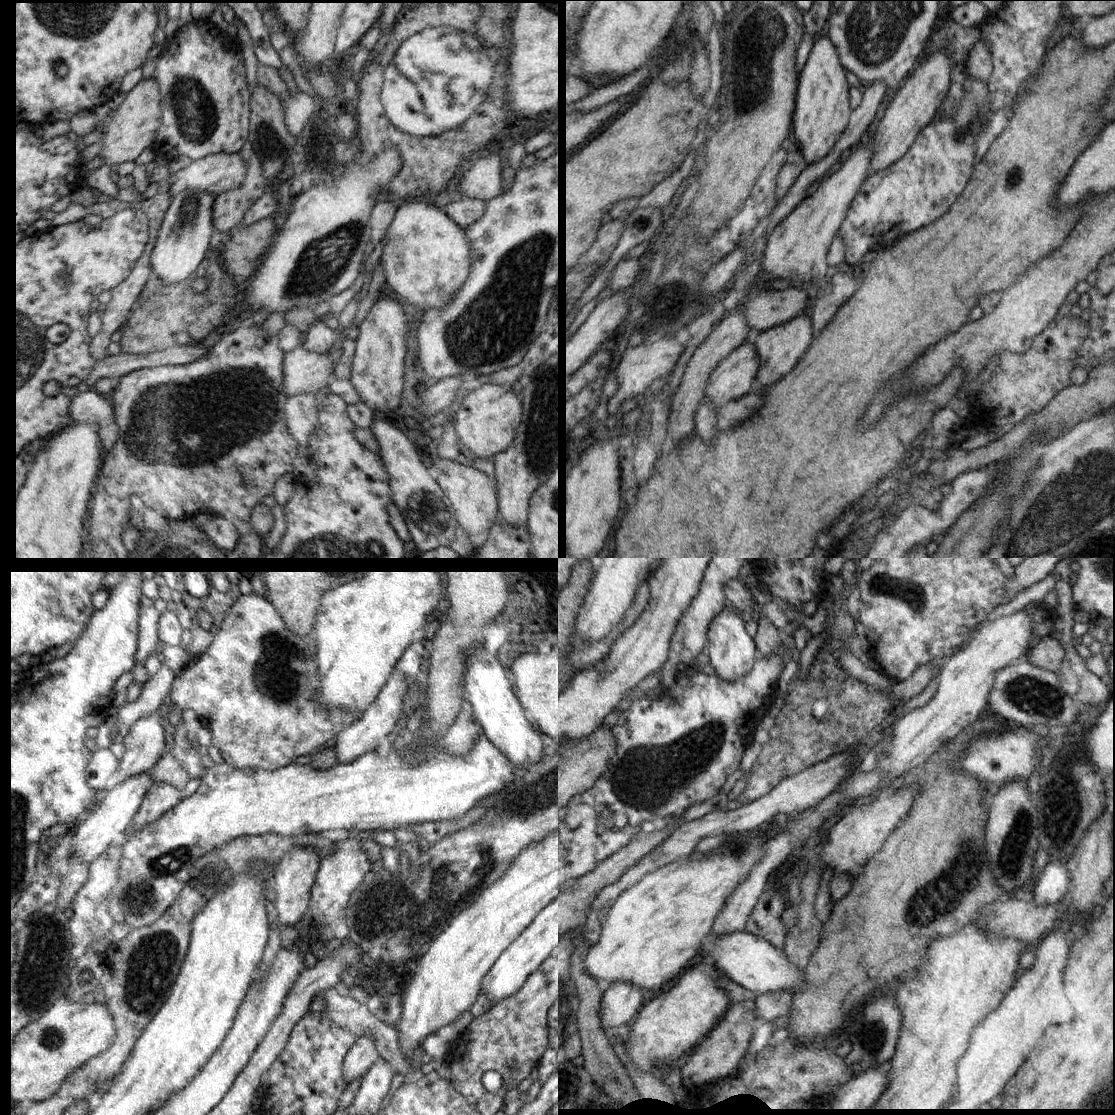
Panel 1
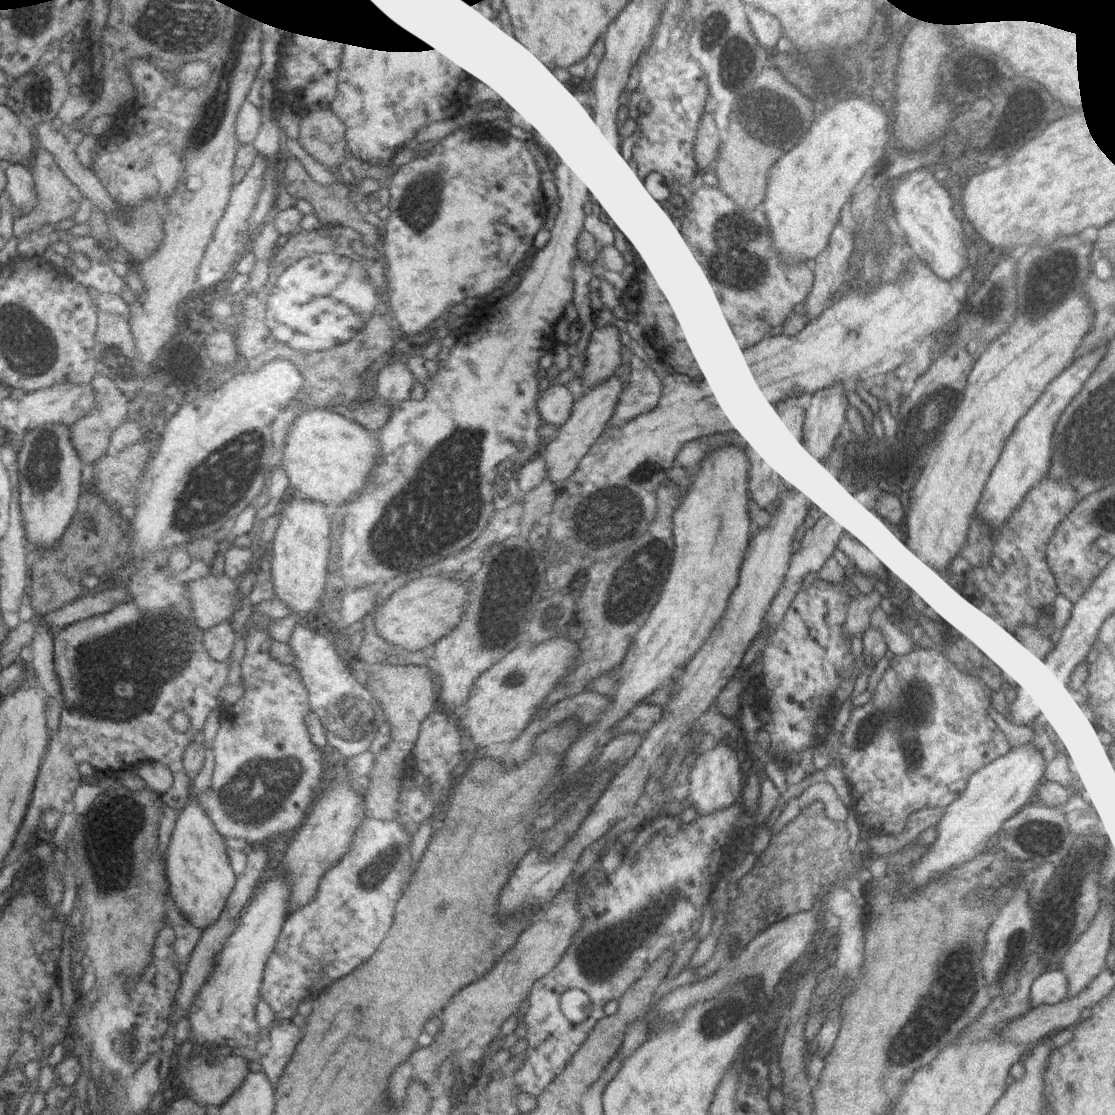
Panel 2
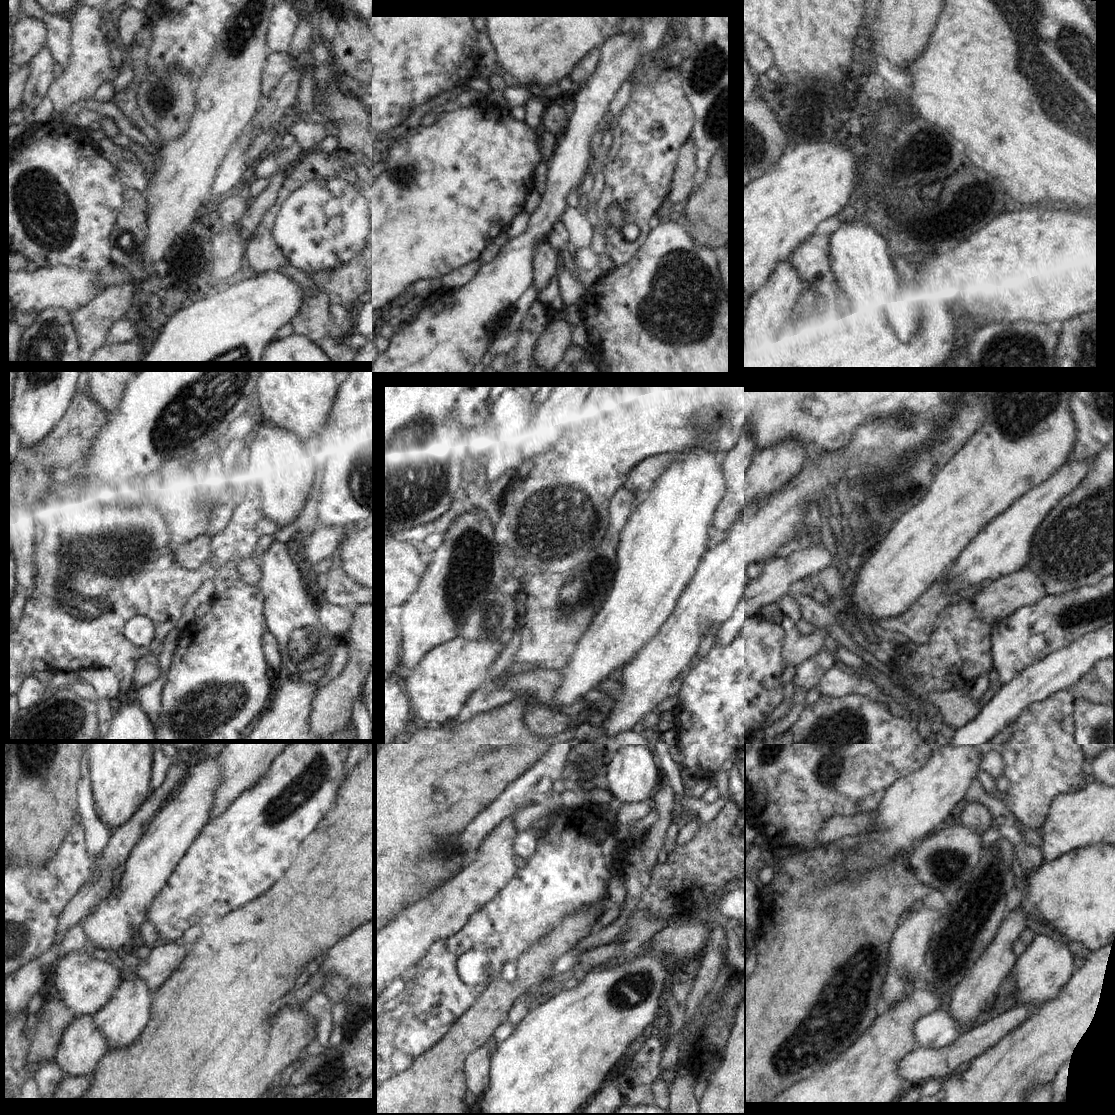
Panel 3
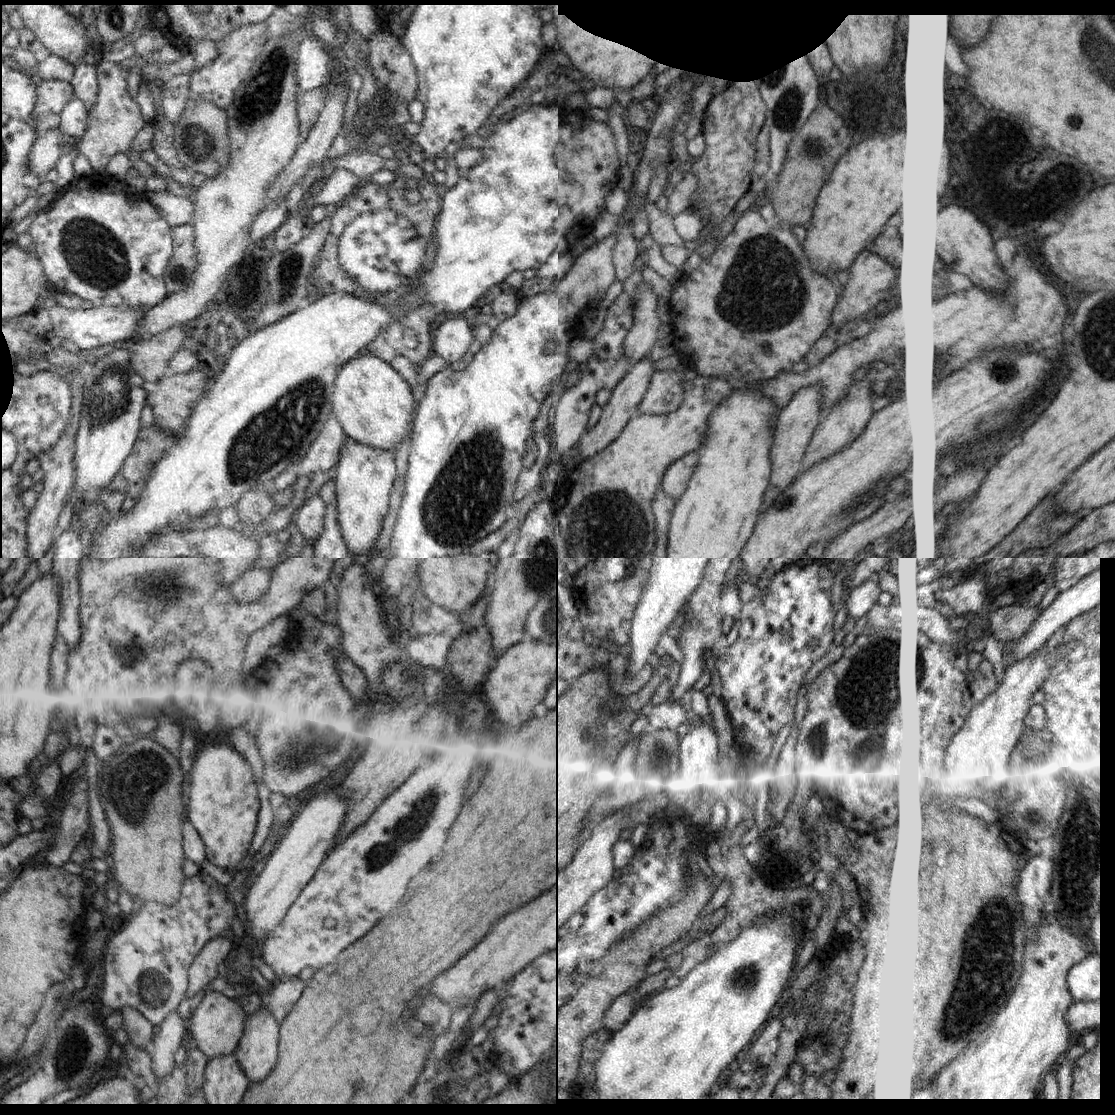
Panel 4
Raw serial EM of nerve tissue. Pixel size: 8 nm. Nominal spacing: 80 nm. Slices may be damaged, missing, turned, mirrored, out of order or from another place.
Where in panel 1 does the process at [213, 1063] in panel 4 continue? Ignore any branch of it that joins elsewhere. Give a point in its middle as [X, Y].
[735, 377]

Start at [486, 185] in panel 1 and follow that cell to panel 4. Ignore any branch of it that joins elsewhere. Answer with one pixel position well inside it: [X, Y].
[451, 340]

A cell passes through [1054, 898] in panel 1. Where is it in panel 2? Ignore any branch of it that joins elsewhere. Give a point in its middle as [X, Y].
[1051, 988]

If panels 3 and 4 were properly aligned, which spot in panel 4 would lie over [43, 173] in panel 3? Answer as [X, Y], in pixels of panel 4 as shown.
[88, 222]

